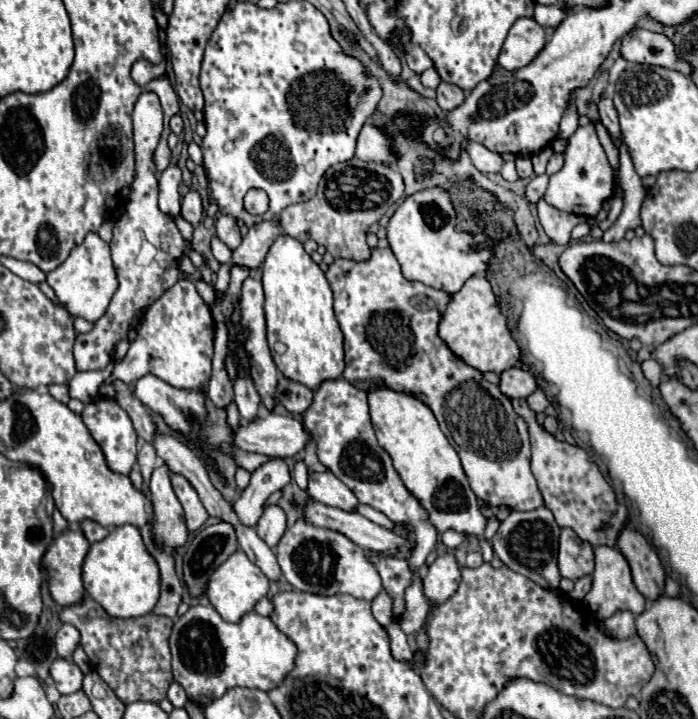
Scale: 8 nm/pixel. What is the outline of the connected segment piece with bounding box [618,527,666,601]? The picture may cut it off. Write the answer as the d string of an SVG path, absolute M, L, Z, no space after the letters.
M626 527L618 537L618 549L630 563L636 589L650 601L662 597L666 571L650 543L636 529Z

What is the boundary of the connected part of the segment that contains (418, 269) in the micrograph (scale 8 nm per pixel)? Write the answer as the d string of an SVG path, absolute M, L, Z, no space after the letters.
M436 185L430 189L422 189L404 199L404 203L396 209L392 219L388 221L388 243L392 253L396 255L402 273L410 281L420 281L434 289L442 289L446 293L458 293L462 285L472 275L484 275L490 259L496 257L498 241L488 233L486 225L480 223L480 213L474 211L474 219L480 225L480 231L456 231L458 213L450 201L450 193L446 187Z

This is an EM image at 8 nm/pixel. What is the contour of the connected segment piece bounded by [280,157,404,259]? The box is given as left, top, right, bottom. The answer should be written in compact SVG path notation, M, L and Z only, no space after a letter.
M350 159L340 165L332 165L318 185L318 193L308 199L286 207L280 213L282 231L298 241L314 239L324 245L334 259L368 259L370 247L366 243L366 233L372 223L388 211L404 195L404 181L398 169L392 165L378 165L370 161Z

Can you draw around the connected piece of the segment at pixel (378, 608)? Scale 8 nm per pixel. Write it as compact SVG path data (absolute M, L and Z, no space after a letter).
M384 591L372 601L372 613L374 613L376 621L384 627L388 627L390 623L396 623L396 615L392 609L392 597L388 597L388 593L384 593Z

